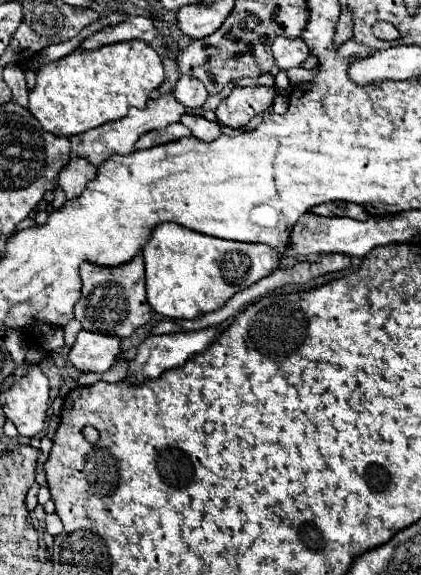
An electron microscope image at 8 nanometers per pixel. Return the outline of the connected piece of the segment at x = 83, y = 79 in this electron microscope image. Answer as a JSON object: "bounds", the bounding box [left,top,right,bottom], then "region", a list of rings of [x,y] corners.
{"bounds":[28,41,162,137],"region":[[[144,41],[114,43],[96,51],[74,51],[38,69],[28,111],[38,119],[44,131],[58,137],[72,137],[108,121],[122,119],[130,107],[144,109],[150,93],[158,89],[162,81],[162,61]]]}

